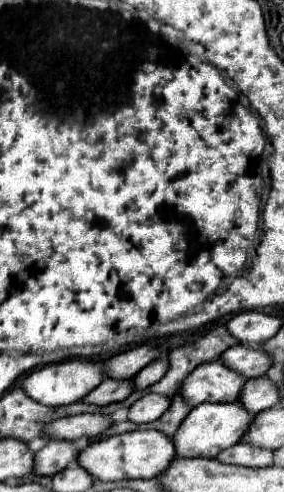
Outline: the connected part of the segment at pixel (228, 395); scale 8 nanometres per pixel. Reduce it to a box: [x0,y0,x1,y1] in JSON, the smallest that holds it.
[179,361,245,407]

